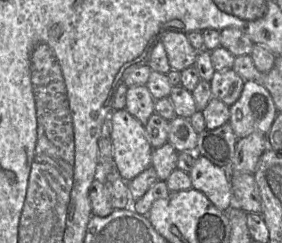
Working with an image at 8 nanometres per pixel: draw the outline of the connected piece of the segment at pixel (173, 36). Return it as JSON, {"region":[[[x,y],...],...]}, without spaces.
{"region":[[[167,31],[161,34],[159,41],[165,48],[171,69],[181,72],[195,63],[198,52],[189,42],[186,33]]]}

